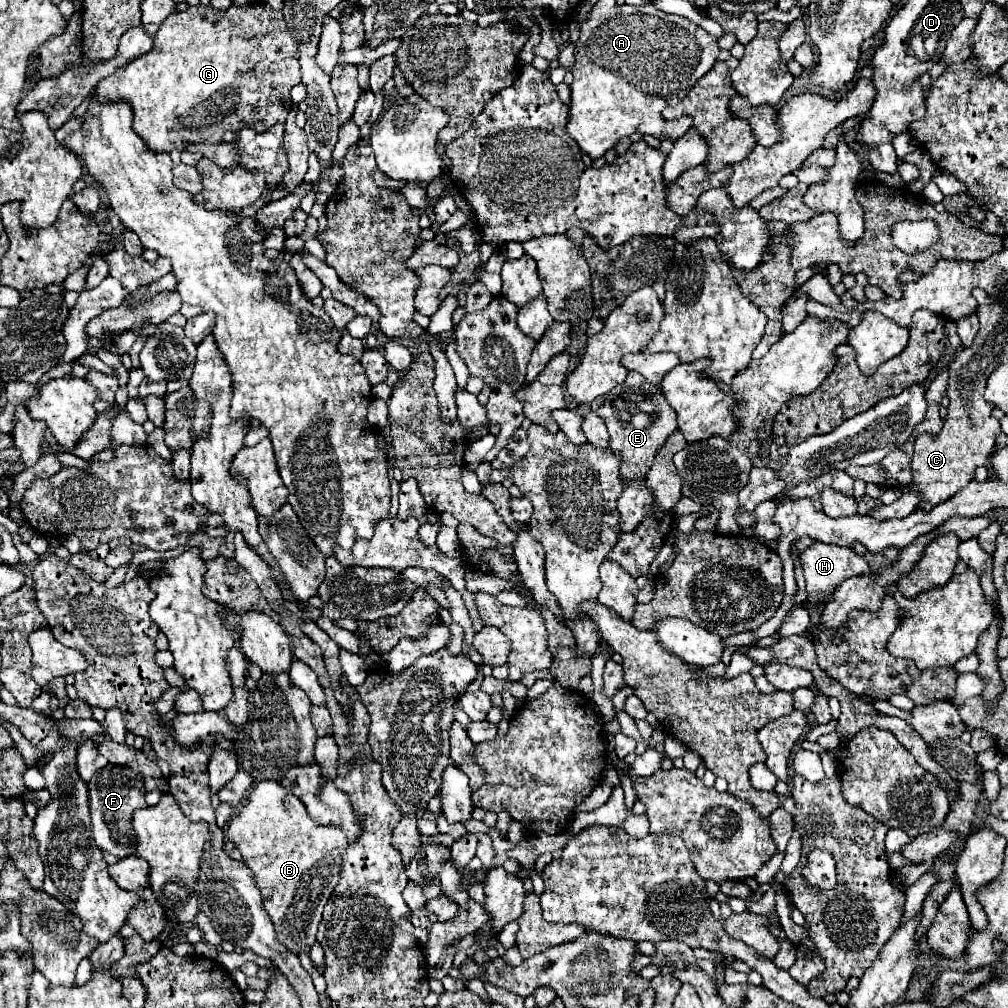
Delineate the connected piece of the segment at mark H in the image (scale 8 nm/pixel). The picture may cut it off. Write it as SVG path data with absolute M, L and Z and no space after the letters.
M814 542L810 548L806 548L802 552L802 568L804 568L804 578L806 578L806 600L822 606L828 604L832 600L832 594L836 590L836 586L840 586L846 578L850 576L864 576L864 574L872 574L870 566L866 564L866 560L862 556L858 556L852 548L842 548L836 544L822 544L822 542Z

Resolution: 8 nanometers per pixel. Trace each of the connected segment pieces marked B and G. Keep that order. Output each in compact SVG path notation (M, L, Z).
M278 780L256 782L226 832L238 844L242 862L254 874L278 940L296 954L300 950L308 952L316 942L322 908L340 880L342 850L348 844L346 834L332 824L314 824L304 804L294 794L288 794Z
M232 4L228 10L190 6L186 12L170 14L156 32L154 48L100 80L90 98L94 98L98 106L128 102L134 112L134 132L156 154L184 150L196 142L218 142L226 130L240 132L242 128L250 128L254 132L264 132L274 124L284 124L290 112L290 88L300 82L296 48L282 12L274 12L268 4Z

